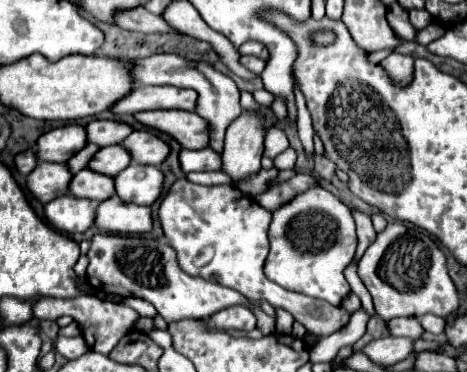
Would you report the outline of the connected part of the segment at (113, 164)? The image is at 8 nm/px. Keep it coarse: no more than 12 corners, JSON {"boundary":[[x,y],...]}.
{"boundary":[[122,144],[100,148],[88,170],[116,176],[132,158]]}

